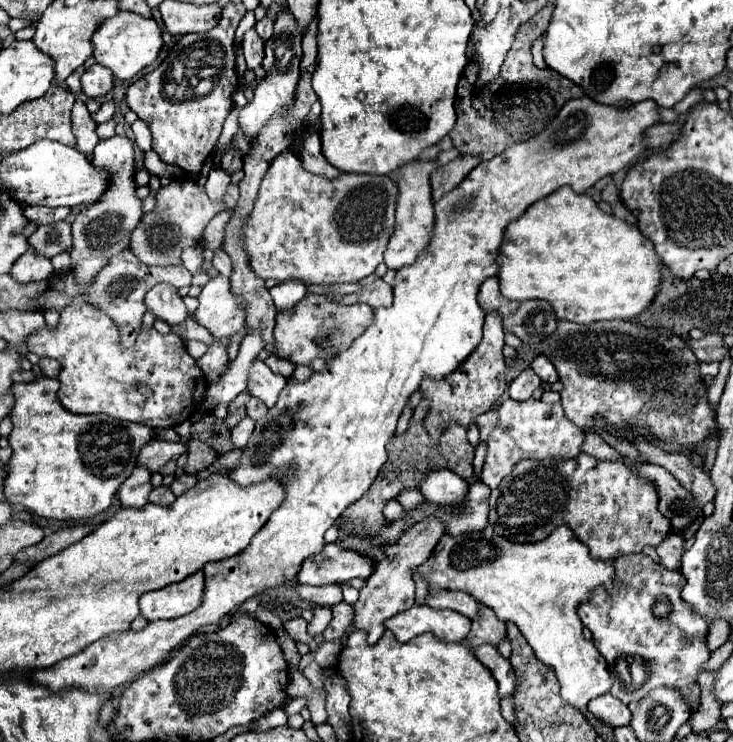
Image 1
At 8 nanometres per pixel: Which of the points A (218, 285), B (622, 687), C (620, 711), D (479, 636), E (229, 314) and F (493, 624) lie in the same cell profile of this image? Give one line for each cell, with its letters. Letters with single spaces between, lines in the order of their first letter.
A E
B
C
D F

